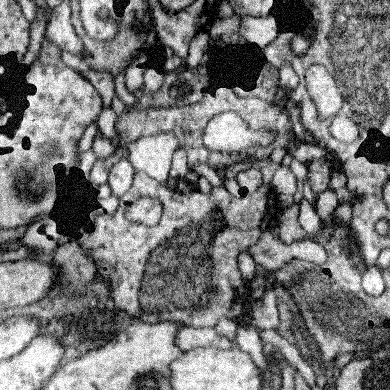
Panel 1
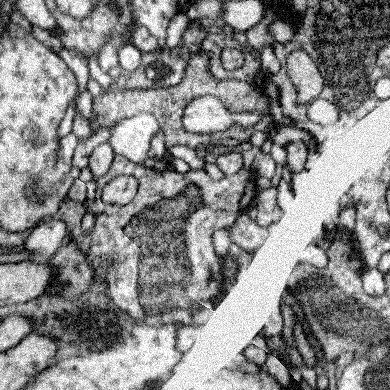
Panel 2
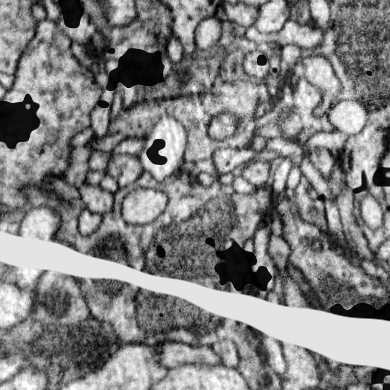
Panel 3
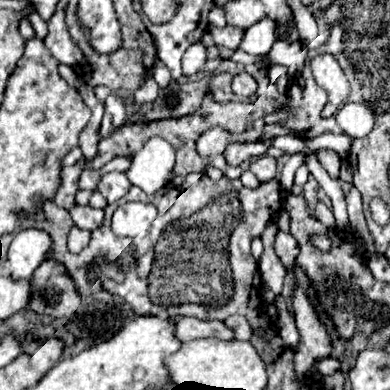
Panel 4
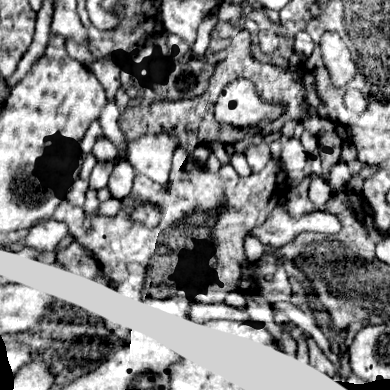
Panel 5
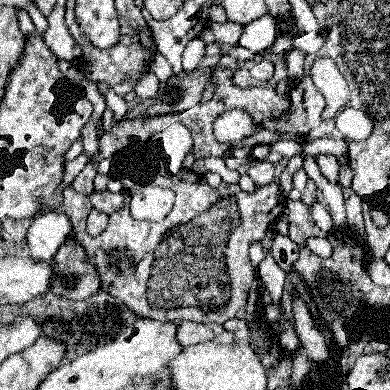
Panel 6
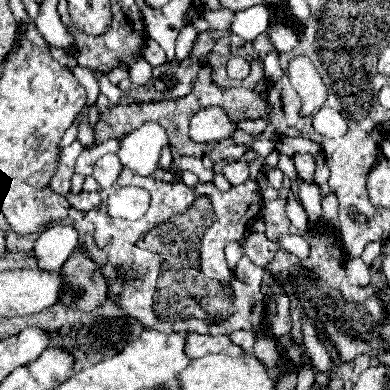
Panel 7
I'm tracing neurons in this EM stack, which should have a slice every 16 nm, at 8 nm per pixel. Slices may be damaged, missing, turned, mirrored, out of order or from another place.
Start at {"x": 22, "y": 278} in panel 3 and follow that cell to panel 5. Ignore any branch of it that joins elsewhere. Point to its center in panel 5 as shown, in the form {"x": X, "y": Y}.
{"x": 44, "y": 236}

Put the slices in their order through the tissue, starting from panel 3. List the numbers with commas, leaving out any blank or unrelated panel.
3, 4, 6, 7, 2, 1, 5

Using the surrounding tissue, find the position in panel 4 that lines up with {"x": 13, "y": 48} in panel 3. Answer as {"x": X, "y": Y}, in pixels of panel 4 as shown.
{"x": 2, "y": 66}

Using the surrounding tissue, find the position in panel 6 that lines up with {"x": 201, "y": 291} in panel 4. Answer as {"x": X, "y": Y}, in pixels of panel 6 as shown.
{"x": 200, "y": 295}

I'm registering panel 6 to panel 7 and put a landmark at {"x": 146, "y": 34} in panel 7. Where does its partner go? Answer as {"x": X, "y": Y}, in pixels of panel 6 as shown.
{"x": 152, "y": 47}

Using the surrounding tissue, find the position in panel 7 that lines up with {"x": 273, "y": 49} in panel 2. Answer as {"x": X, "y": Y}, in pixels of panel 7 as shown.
{"x": 276, "y": 57}

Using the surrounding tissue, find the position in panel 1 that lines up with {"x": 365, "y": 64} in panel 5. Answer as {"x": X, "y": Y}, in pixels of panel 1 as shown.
{"x": 352, "y": 95}

